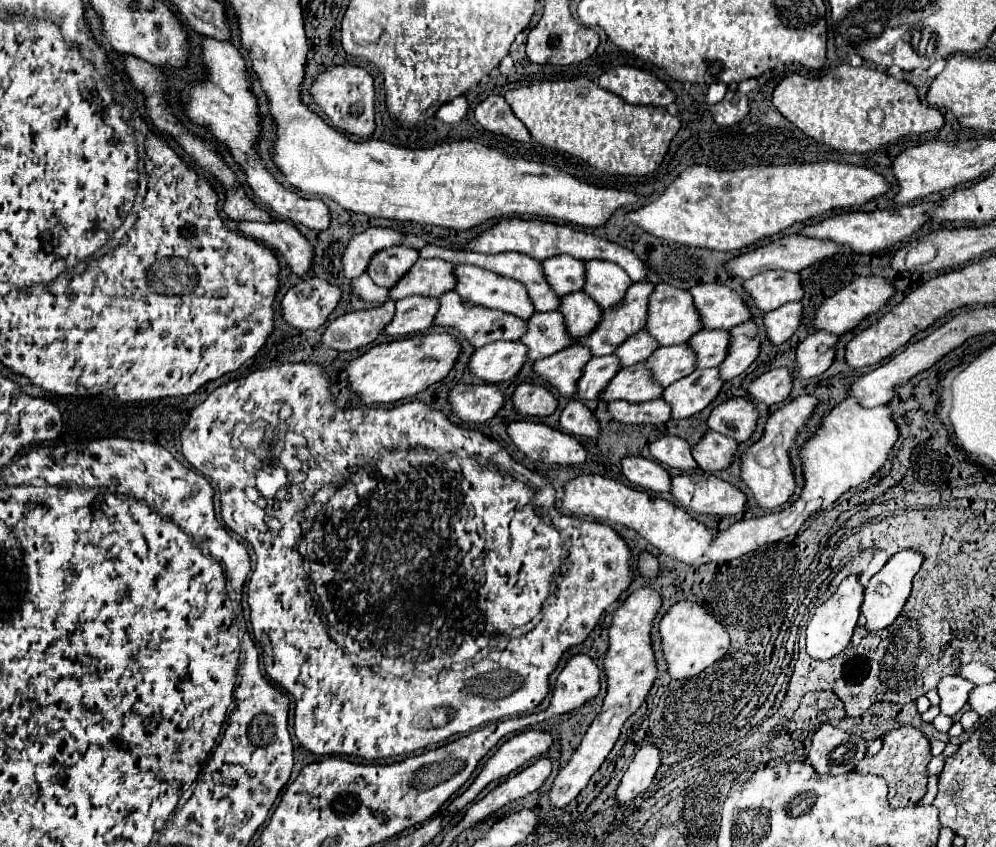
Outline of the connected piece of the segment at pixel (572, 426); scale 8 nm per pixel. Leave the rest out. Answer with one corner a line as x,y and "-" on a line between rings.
579,401
567,403
567,407
561,411
561,427
571,435
591,437
591,439
599,437
599,431
601,431
601,425
593,415
593,411

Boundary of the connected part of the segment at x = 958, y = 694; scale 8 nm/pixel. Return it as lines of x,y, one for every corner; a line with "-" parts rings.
951,675
951,677
945,677
939,681
939,697
941,697
941,703
939,703
939,709
943,715
949,715
953,717
955,713
959,713
965,705
967,705
967,699
969,699
969,693
975,685
959,675

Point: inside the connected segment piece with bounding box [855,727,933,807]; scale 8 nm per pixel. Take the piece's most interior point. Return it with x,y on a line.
902,762

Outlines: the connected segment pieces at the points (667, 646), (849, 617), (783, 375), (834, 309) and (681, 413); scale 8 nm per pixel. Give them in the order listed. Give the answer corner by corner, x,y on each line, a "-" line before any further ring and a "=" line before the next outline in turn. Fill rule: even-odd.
691,601
675,603
669,613
661,619
661,645
663,655
673,679
689,679
716,663
729,651
731,637
713,615
709,615
701,605
=
851,575
839,585
837,593
831,595
831,599
825,601
817,609
811,623
807,625
807,655
817,659
817,661
825,661
825,659
831,659
831,657
839,655
847,647
847,643
853,635
855,623
859,619
861,603
863,603
863,585
859,583
857,575
=
785,367
767,371
749,385
749,393
757,401
763,401
765,405
777,405
785,401
791,389
793,389
793,371
=
883,277
855,279
853,283
849,283
849,287
843,287
837,295
825,299
825,303
817,309
815,329
829,331
829,333
835,333
835,335
853,331
865,317
869,317
869,315
877,313
879,309
883,309
893,295
895,295
895,285
889,279
883,279
=
697,369
693,375
669,385
663,399
673,407
673,419
685,419
701,413
719,395
723,381
717,369

